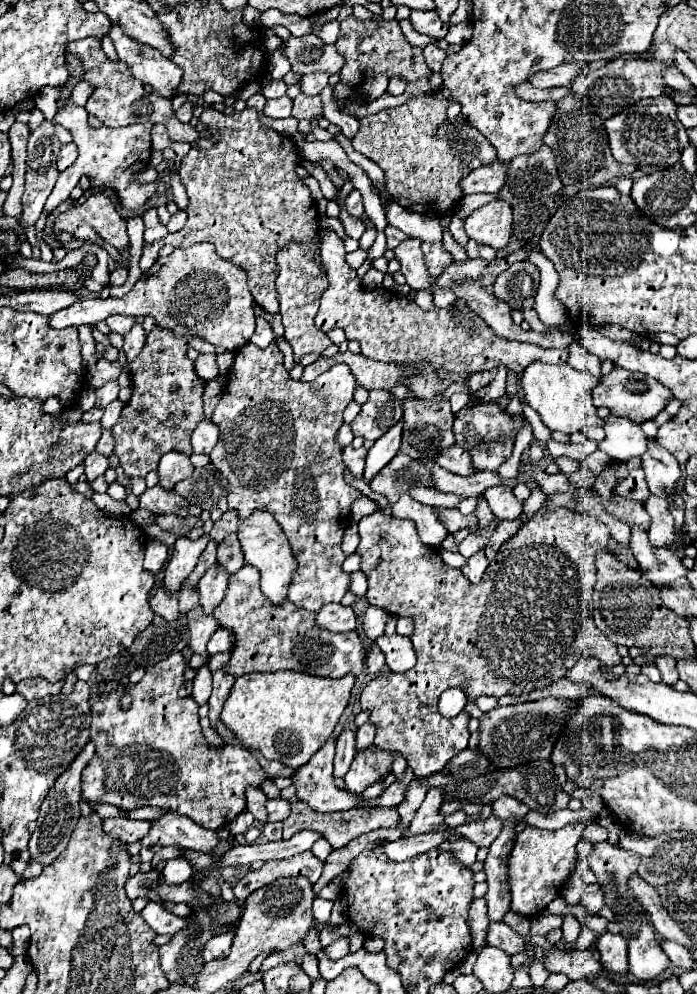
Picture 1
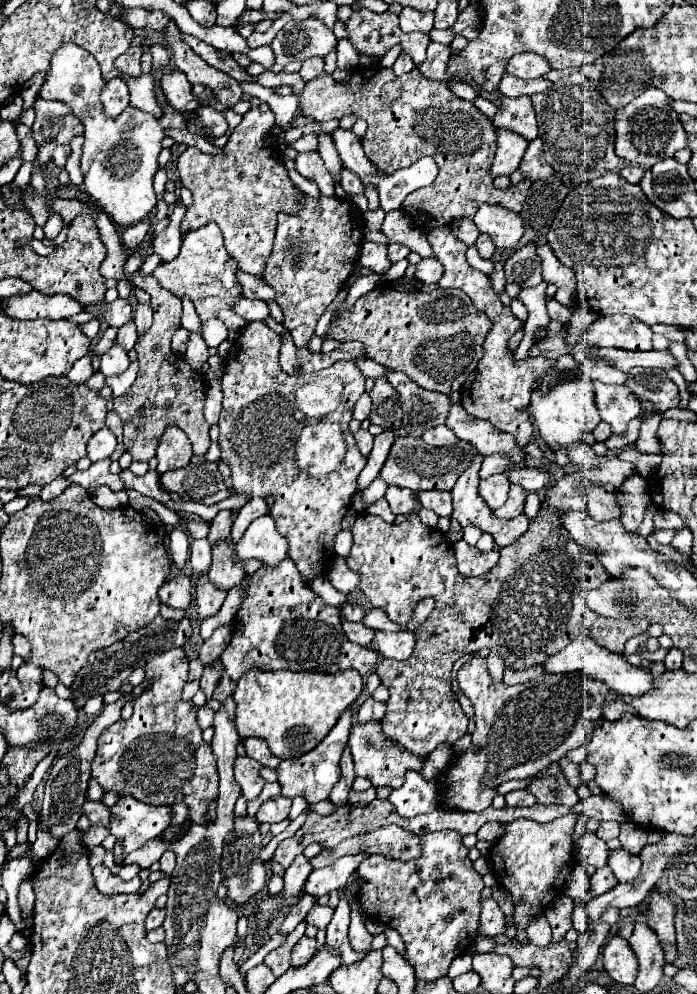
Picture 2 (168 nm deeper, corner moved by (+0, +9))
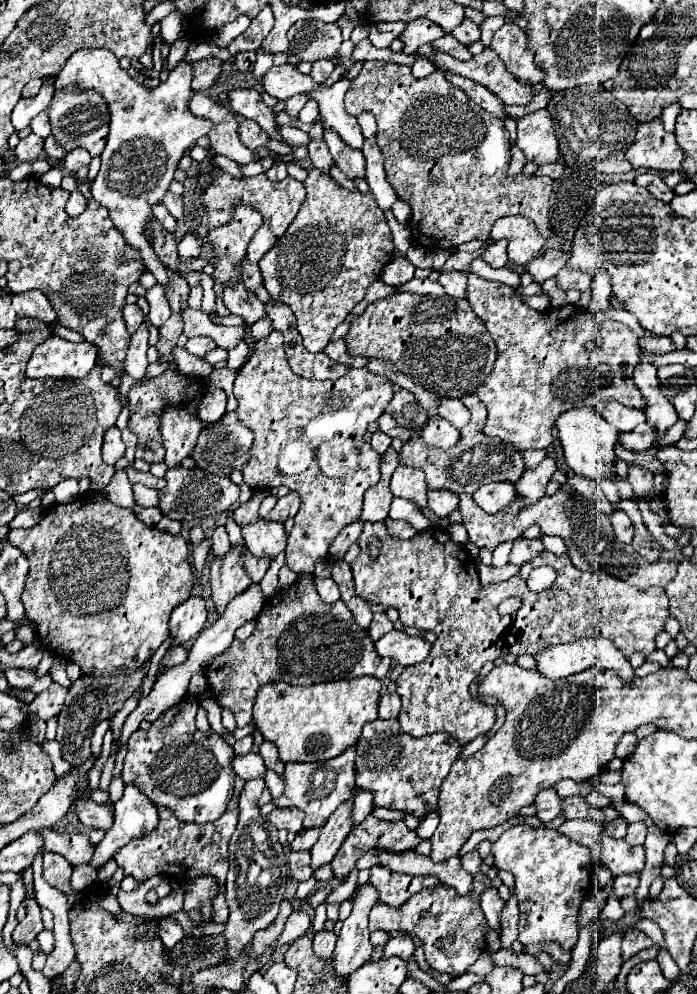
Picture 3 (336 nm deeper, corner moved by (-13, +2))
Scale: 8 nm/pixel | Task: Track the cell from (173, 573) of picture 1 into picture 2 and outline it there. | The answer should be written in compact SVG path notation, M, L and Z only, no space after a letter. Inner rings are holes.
M179 573L177 577L169 579L159 589L159 599L175 609L187 609L191 603L191 577L185 573Z

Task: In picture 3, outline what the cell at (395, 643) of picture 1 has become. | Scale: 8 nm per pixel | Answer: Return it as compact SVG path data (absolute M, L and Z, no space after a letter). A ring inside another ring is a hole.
M392 630L392 632L384 634L376 642L376 652L380 656L392 658L402 666L412 666L412 664L424 662L430 648L432 648L432 644L426 642L426 638L408 636L408 634L398 632L398 630Z

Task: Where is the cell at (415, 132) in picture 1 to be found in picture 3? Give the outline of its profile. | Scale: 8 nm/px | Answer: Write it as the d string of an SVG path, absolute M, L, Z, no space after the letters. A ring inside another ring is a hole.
M372 60L372 62L364 62L358 78L354 78L352 82L352 88L346 92L346 112L348 114L360 114L362 110L366 112L372 112L376 116L376 122L378 122L378 132L376 132L376 140L378 140L378 146L384 154L384 168L386 168L386 178L388 182L392 184L392 188L396 190L398 198L406 200L410 206L412 206L412 218L410 218L410 230L412 230L412 238L424 246L424 248L444 248L444 250L454 250L458 248L462 242L468 242L472 238L478 238L478 236L488 236L490 234L490 228L492 224L502 218L502 216L510 216L510 214L518 214L518 216L526 216L530 218L540 234L544 238L550 236L550 222L548 222L548 200L550 200L550 194L552 194L552 180L548 176L526 176L526 174L518 174L518 176L508 176L506 170L508 170L508 164L510 164L510 136L508 136L508 130L504 128L504 122L496 116L490 116L488 112L484 112L482 108L478 108L478 104L474 104L460 88L452 86L444 74L440 70L434 70L430 76L418 80L412 76L412 68L410 66L404 66L404 64L394 64L394 62L382 62L382 60Z

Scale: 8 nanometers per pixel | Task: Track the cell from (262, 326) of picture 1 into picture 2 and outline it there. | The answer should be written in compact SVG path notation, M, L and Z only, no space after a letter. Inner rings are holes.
M241 297L237 303L235 303L235 311L245 317L247 323L251 321L267 321L269 319L269 307L265 301L257 301L257 299L247 299L247 297Z

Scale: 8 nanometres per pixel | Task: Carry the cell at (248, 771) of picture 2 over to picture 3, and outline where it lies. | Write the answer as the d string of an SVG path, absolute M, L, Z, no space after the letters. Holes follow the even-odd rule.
M248 752L246 756L234 756L232 760L232 770L244 778L244 780L252 780L252 778L262 778L266 774L266 766L260 754L256 752Z

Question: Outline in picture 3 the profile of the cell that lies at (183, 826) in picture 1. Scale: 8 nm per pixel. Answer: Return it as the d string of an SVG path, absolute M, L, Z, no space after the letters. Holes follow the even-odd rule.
M126 784L122 798L114 804L114 826L96 846L92 866L100 868L106 860L114 856L118 848L128 844L132 838L142 838L156 826L158 826L156 806L142 792L138 792L134 784Z

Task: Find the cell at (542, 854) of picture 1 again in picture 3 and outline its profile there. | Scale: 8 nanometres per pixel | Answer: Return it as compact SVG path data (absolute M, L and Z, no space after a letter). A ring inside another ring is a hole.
M518 824L506 830L492 844L494 866L508 870L516 878L516 898L520 906L520 936L522 944L536 944L542 940L554 940L564 948L572 948L578 940L578 912L592 884L594 860L590 848L572 842L568 836Z

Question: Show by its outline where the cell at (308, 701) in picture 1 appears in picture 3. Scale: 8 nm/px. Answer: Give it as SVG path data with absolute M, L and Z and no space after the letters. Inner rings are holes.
M360 676L360 678L350 678L350 680L338 680L338 682L322 682L322 684L312 684L312 686L290 686L286 682L270 682L270 684L262 686L260 692L258 692L258 696L256 696L256 702L254 702L254 722L256 722L258 730L264 734L264 740L270 740L270 742L276 744L282 762L324 762L324 760L330 760L330 758L340 756L346 748L354 746L358 742L358 736L362 732L362 726L366 722L372 722L372 720L378 718L380 690L382 690L382 684L374 676Z

